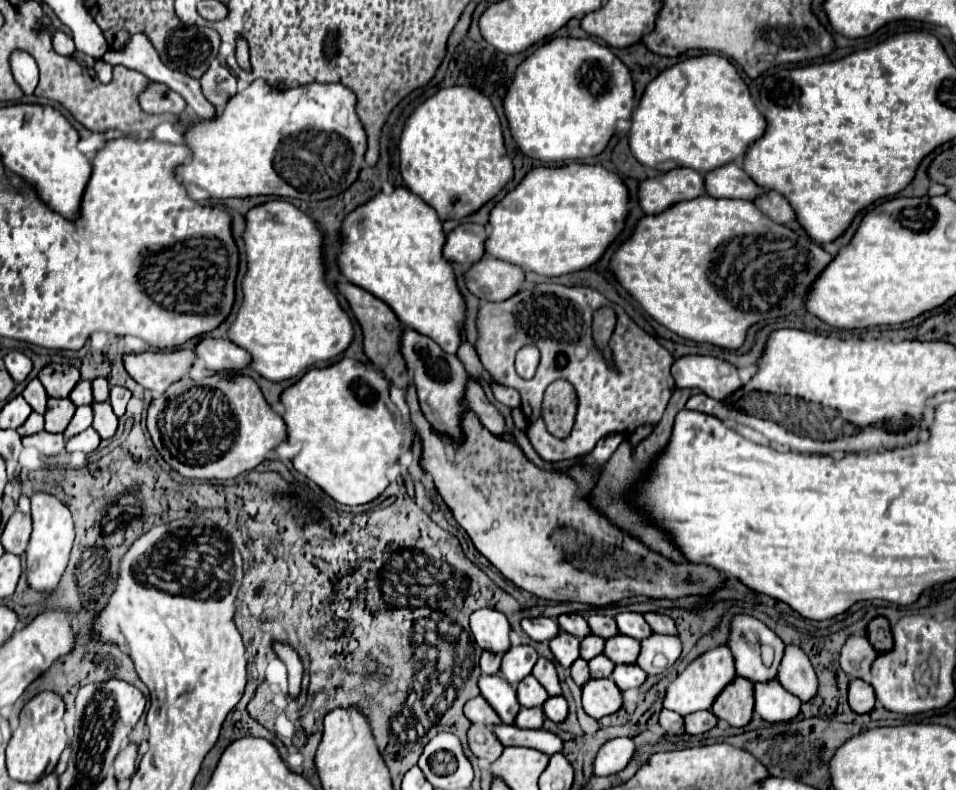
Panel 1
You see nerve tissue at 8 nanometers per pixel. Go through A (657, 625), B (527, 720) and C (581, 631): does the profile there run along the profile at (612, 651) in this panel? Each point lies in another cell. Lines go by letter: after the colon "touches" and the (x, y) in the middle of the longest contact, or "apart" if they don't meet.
A: apart
B: apart
C: apart

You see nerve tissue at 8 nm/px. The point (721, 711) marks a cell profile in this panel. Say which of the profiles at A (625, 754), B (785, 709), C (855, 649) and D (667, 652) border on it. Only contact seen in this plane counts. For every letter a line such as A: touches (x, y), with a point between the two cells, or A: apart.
A: apart
B: touches (754, 699)
C: apart
D: apart

